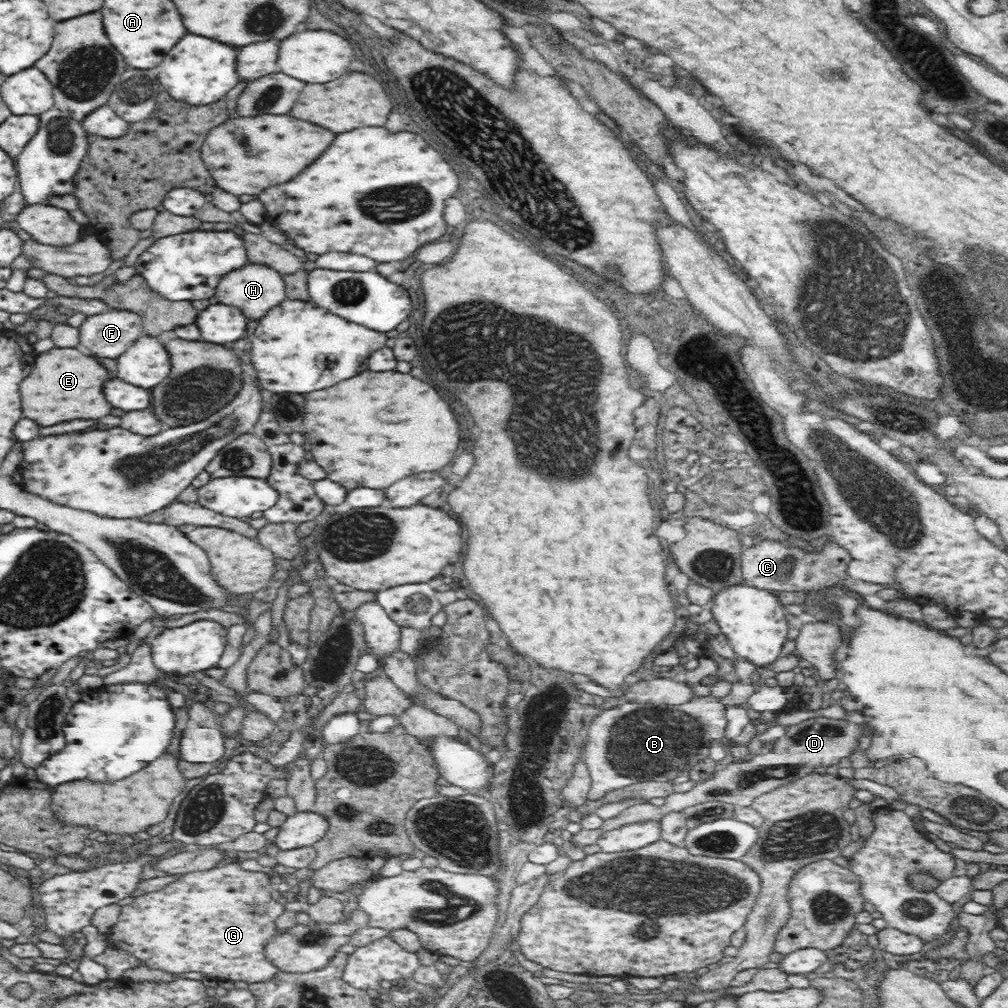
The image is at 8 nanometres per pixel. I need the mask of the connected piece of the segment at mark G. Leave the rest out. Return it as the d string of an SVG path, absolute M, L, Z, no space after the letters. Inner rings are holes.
M235 861L182 875L162 890L138 896L132 904L122 906L117 924L106 933L108 947L124 950L147 967L170 974L201 972L215 980L242 980L248 984L267 981L280 970L266 959L265 948L276 934L276 920L287 908L266 890L266 878L261 872L248 872Z

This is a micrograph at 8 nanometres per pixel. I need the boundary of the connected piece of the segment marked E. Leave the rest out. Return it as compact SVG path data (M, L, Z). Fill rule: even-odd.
M52 348L36 356L20 396L24 400L24 418L34 420L38 426L54 426L74 418L102 418L110 414L110 402L102 394L102 384L108 380L108 370L94 358L84 356L76 348Z

